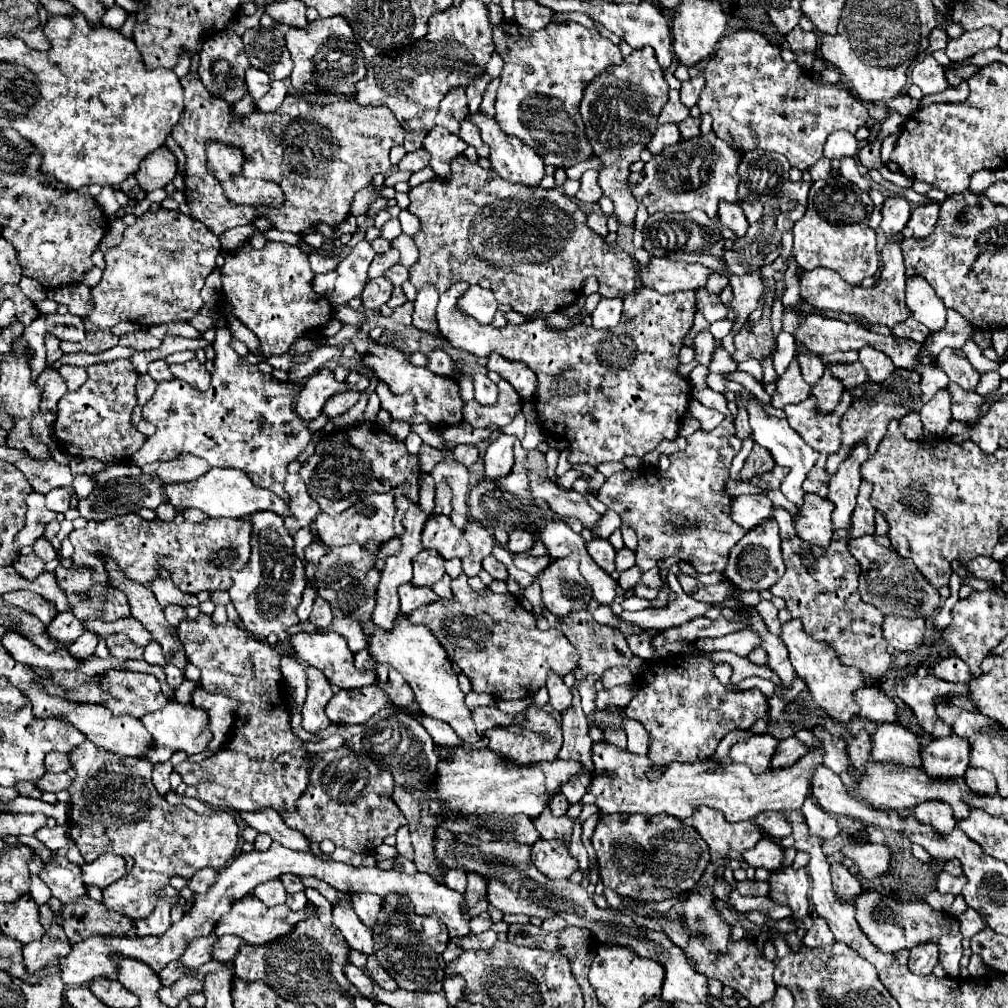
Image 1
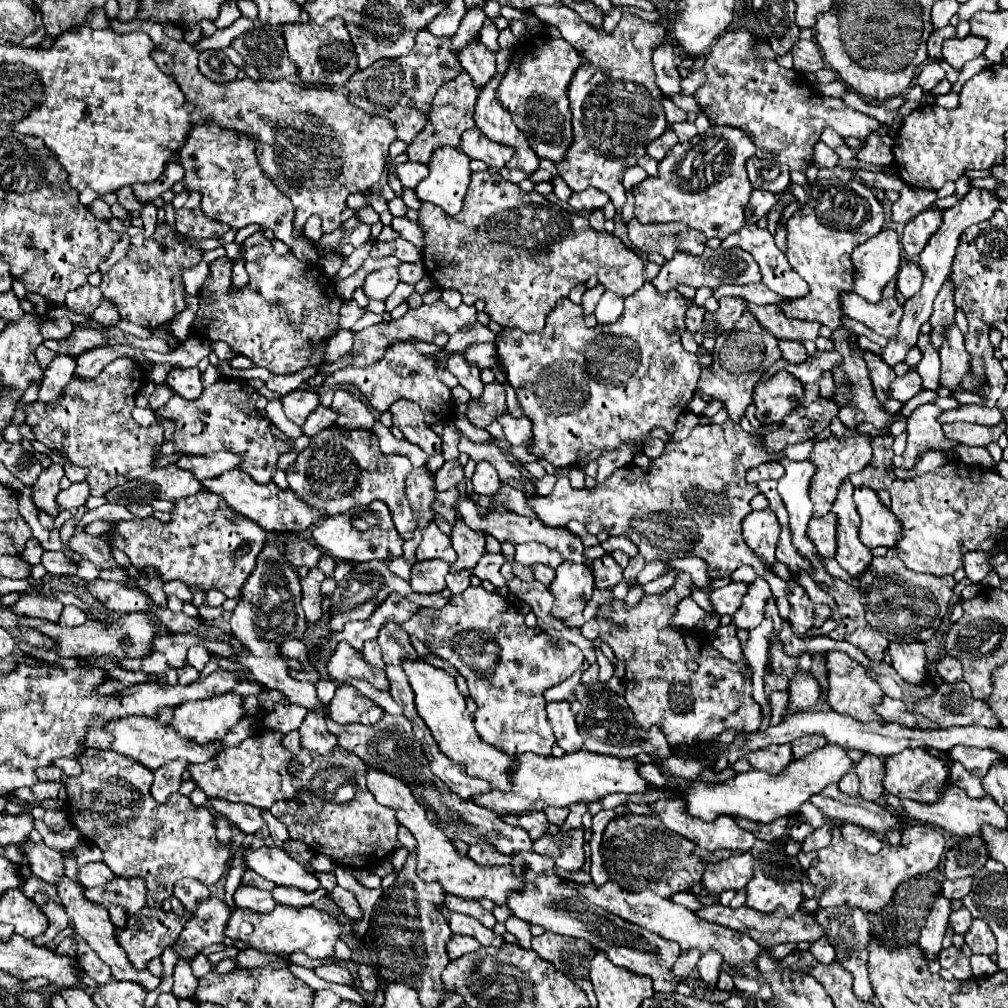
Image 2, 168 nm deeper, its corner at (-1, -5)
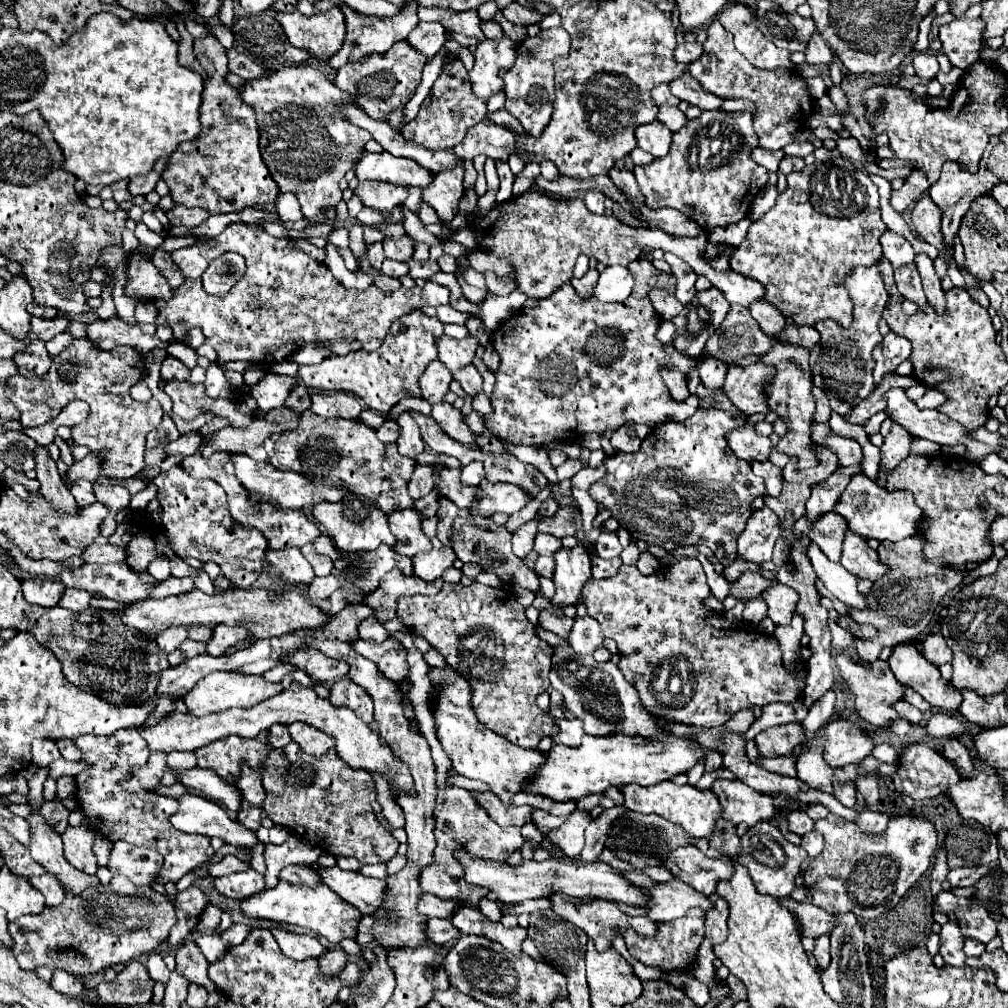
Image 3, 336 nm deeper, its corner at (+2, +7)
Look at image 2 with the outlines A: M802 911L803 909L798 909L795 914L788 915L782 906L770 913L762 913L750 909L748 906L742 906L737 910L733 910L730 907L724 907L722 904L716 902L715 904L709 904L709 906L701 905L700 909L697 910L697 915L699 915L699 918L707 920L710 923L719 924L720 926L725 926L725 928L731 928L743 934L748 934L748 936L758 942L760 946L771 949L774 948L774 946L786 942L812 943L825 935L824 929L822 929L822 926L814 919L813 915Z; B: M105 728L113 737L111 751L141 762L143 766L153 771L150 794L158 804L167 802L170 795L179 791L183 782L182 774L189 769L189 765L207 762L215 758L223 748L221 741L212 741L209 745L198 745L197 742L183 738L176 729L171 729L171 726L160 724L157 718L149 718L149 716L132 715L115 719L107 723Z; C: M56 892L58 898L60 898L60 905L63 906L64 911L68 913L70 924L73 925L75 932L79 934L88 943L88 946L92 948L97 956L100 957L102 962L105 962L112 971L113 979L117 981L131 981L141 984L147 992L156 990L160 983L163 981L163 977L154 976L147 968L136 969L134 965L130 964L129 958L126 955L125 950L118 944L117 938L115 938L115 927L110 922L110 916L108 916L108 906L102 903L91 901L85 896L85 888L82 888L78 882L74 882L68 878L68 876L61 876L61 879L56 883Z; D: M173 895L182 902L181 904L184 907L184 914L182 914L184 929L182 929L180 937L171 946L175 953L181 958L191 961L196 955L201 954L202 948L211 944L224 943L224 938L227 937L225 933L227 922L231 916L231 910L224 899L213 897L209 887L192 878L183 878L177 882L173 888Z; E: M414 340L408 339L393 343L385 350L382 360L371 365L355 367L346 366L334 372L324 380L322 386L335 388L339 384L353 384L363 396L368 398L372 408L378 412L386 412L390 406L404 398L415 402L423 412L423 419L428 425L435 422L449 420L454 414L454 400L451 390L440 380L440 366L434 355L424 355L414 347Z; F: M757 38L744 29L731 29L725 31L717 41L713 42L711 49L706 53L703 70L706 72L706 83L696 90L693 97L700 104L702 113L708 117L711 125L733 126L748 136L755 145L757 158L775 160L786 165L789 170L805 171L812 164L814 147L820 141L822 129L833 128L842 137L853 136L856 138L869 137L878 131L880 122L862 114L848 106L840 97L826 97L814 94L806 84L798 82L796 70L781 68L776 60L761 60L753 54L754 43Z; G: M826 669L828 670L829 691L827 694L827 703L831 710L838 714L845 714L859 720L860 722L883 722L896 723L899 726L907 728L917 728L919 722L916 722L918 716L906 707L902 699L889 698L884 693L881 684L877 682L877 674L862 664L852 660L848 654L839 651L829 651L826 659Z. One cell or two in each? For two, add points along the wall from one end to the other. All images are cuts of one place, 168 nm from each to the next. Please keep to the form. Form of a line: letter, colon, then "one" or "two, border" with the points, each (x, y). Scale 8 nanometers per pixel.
A: one
B: two, border (189, 764), (180, 759), (171, 760), (153, 771)
C: one
D: two, border (211, 896), (202, 898), (190, 916), (183, 921)
E: one
F: one
G: two, border (886, 696), (873, 709), (882, 721)

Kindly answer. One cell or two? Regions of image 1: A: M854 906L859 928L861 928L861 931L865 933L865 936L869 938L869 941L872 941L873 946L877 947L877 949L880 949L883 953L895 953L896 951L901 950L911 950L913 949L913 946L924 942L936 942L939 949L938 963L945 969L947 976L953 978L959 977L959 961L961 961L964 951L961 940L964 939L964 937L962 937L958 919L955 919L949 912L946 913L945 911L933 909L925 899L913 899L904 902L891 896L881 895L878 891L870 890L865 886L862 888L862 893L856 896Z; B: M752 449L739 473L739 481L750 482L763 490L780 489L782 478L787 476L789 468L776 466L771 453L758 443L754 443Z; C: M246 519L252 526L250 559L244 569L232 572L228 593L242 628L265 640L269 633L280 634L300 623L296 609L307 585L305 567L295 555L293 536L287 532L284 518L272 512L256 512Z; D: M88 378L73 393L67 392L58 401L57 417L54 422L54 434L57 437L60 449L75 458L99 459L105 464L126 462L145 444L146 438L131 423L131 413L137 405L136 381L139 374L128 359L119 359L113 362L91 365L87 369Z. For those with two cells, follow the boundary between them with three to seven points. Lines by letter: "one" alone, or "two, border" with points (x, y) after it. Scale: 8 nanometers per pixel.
A: one
B: two, border (775, 465), (770, 471), (755, 474), (750, 481)
C: one
D: one

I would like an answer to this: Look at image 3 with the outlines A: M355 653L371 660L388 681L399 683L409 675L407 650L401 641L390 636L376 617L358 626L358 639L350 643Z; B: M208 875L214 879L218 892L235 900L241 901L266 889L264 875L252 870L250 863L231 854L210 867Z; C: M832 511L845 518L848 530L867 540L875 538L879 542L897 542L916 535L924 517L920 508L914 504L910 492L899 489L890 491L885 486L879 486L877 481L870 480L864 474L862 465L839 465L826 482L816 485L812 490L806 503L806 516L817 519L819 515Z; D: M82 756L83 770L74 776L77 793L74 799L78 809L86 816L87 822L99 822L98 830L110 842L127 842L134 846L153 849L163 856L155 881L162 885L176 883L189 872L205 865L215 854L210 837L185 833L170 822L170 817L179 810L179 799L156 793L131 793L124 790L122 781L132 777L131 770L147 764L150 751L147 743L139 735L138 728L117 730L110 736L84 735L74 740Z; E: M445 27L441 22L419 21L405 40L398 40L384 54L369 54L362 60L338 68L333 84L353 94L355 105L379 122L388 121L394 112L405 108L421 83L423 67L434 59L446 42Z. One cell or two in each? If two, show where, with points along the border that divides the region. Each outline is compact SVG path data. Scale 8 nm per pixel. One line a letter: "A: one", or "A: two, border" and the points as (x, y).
A: two, border (391, 636), (379, 642), (361, 637), (358, 638)
B: two, border (250, 868), (231, 873), (213, 878)
C: two, border (862, 472), (855, 473), (850, 478), (838, 498), (834, 510)
D: one
E: two, border (405, 39), (416, 49), (421, 50), (428, 59)

